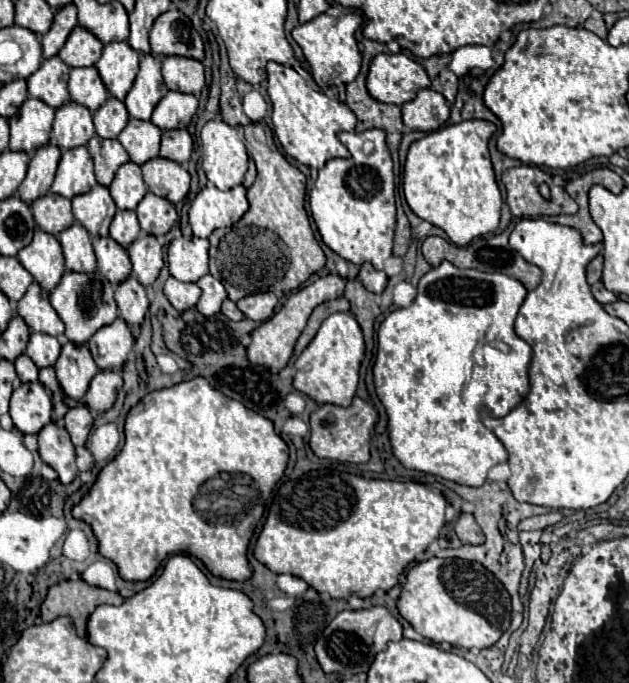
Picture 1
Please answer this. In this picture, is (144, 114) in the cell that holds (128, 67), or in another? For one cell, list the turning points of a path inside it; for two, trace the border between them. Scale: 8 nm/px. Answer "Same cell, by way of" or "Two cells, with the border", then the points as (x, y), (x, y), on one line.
Two cells, with the border (123, 101), (126, 99), (126, 96), (130, 93), (130, 90), (134, 85), (134, 80), (138, 75), (140, 56)

